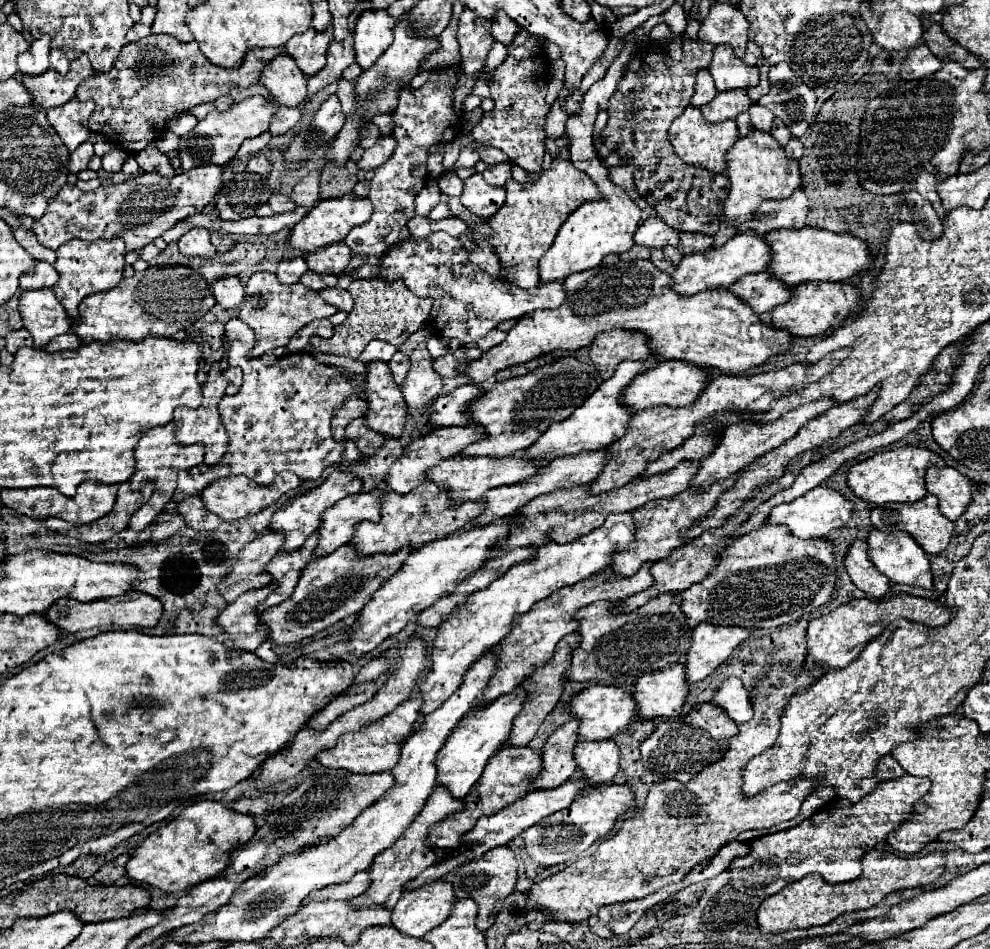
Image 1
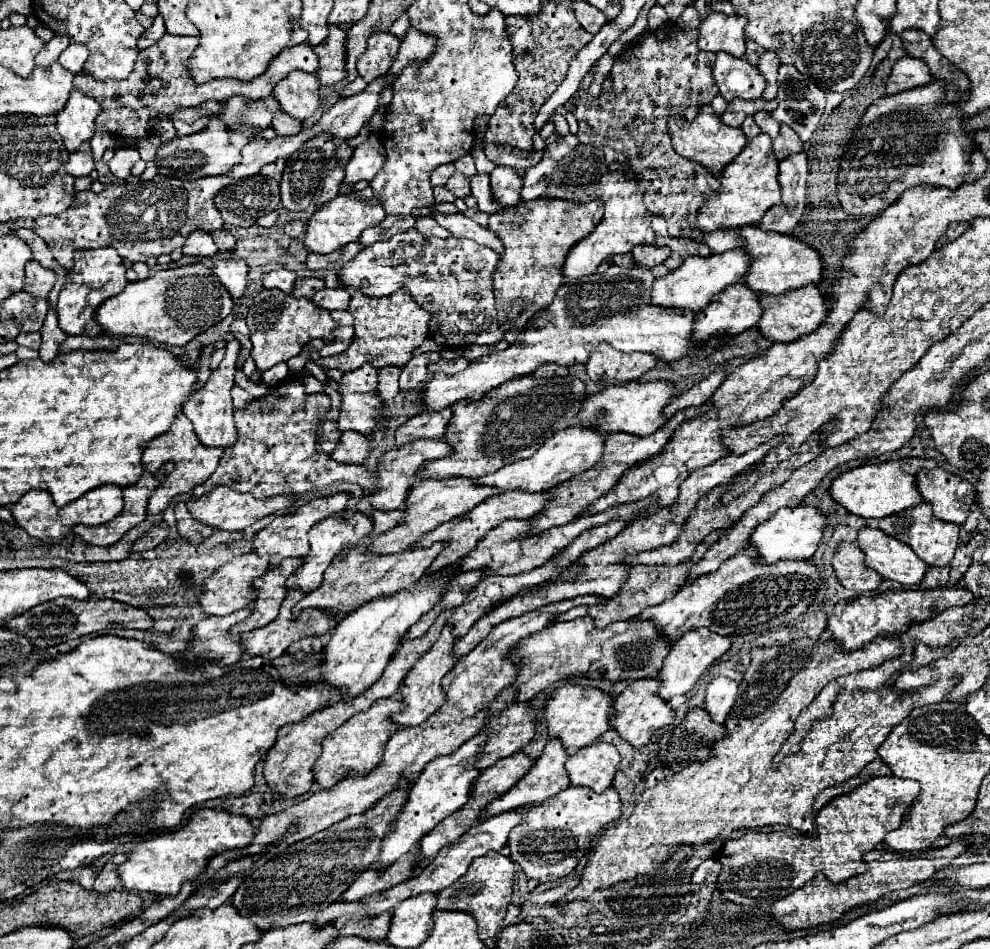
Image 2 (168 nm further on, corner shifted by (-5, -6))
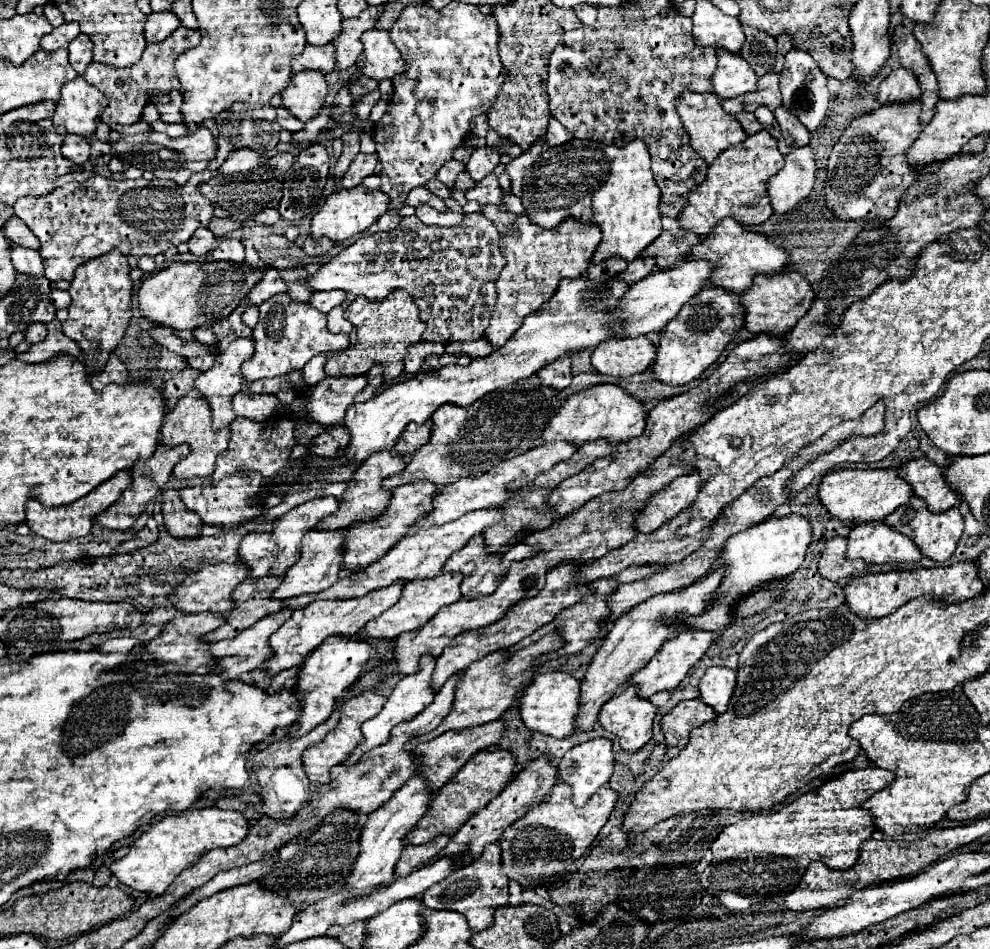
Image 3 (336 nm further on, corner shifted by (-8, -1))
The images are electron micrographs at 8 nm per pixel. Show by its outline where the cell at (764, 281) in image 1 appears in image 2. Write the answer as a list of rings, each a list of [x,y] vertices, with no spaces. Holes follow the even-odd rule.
[[[737,282],[725,288],[717,300],[711,300],[705,310],[697,312],[693,328],[695,340],[705,342],[711,334],[741,334],[743,330],[753,328],[759,322],[761,314],[763,308],[759,304],[759,294],[745,282]]]

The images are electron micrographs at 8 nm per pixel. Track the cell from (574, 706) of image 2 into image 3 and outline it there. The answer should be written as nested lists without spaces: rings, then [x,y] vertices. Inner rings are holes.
[[[552,671],[552,673],[536,675],[534,681],[530,685],[526,685],[526,689],[522,691],[522,695],[518,699],[522,723],[530,731],[552,735],[556,739],[572,735],[574,733],[574,715],[576,715],[576,707],[578,707],[578,689],[580,689],[580,681],[568,673]]]

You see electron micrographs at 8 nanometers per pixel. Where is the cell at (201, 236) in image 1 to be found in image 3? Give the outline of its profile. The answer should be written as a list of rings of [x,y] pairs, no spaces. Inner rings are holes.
[[[200,227],[192,235],[192,239],[188,241],[188,247],[190,247],[190,253],[194,253],[198,257],[204,257],[206,253],[210,253],[216,247],[216,237],[214,237],[214,233],[210,229]]]

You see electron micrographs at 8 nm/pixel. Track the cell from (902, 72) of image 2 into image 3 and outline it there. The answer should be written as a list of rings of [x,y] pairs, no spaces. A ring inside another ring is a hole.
[[[898,67],[880,83],[876,99],[880,105],[886,105],[886,103],[908,103],[916,101],[918,97],[920,87],[916,87],[916,79],[912,79],[912,75],[904,71],[904,67]]]

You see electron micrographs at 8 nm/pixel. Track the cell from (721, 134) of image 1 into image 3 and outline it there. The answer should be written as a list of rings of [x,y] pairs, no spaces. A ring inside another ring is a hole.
[[[684,91],[678,101],[676,101],[676,109],[678,115],[684,123],[684,129],[690,135],[690,143],[696,149],[698,155],[702,155],[704,161],[712,163],[722,151],[726,151],[732,145],[742,143],[748,135],[744,133],[744,129],[740,127],[738,121],[734,121],[732,115],[728,115],[722,105],[720,99],[716,99],[714,93],[696,93],[696,91]]]

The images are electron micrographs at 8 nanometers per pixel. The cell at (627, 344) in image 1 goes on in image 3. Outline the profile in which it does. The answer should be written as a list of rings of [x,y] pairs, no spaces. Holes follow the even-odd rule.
[[[646,335],[622,341],[608,339],[592,353],[592,367],[602,375],[632,377],[636,373],[644,373],[654,357],[656,347]]]

